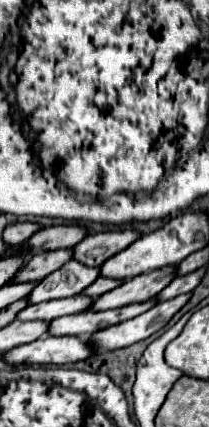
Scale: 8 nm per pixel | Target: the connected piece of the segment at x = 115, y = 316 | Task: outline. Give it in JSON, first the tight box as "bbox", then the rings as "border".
{"bbox":[47,301,157,337],"border":[[[145,301],[145,303],[133,303],[111,311],[87,311],[87,313],[73,313],[69,317],[57,317],[57,321],[49,323],[47,335],[75,335],[75,337],[89,337],[101,329],[107,329],[111,325],[117,325],[121,321],[133,319],[147,309],[151,309],[157,301]]]}

